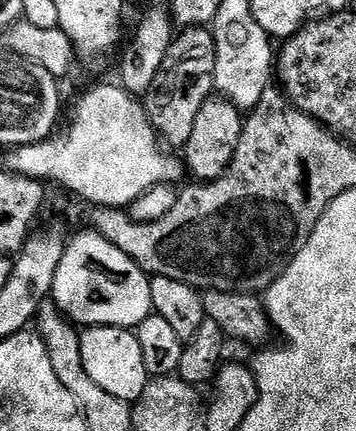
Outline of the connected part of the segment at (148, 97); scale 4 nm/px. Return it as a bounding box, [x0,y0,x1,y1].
[143,26,215,147]

